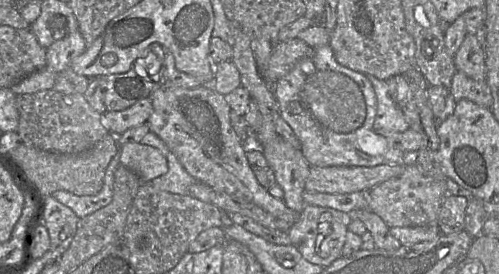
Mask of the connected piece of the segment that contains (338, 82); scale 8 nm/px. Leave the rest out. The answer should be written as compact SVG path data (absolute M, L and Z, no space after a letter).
M330 45L314 48L312 57L301 60L272 86L280 115L301 143L310 166L375 167L414 165L417 152L394 148L374 130L403 132L409 129L405 115L389 94L388 84L340 65Z

